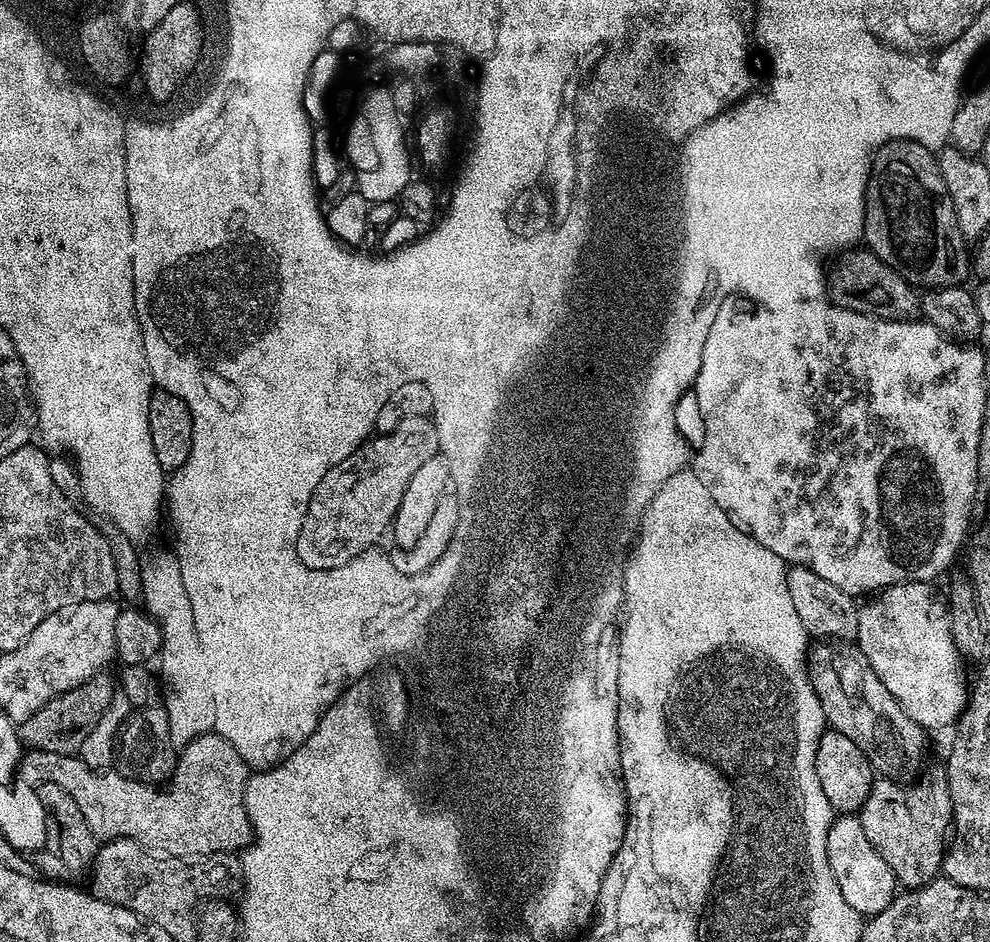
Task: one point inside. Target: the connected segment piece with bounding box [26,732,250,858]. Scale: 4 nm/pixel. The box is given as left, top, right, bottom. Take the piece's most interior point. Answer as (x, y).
(201, 811)

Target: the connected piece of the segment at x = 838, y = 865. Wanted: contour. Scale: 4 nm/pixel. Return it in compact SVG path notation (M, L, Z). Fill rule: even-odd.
M840 814L833 819L832 828L828 831L826 854L830 862L830 870L834 874L834 882L838 882L838 890L842 890L842 898L846 898L848 905L855 912L859 912L861 917L874 917L882 910L886 910L886 906L892 904L892 898L898 892L896 876L890 870L890 866L886 866L882 854L878 854L878 850L874 850L874 846L870 846L870 838L866 838L866 830L862 830L859 815Z

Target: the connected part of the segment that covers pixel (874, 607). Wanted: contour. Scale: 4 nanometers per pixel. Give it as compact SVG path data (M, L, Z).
M907 580L904 584L892 584L885 588L882 592L884 600L863 605L856 640L866 658L872 661L878 678L882 678L882 686L894 694L902 710L906 710L906 714L910 714L920 728L951 729L969 705L970 684L964 681L965 665L952 637L952 619L948 616L945 597L941 593L939 596L932 587L931 583L922 580Z

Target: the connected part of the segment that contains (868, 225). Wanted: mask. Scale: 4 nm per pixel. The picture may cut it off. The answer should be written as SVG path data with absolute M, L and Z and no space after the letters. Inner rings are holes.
M894 140L888 144L884 144L875 154L872 161L872 170L868 177L868 191L867 191L867 204L865 206L865 222L863 243L866 245L867 251L879 258L882 262L886 262L895 270L899 272L909 284L919 286L924 290L931 290L934 288L954 288L965 283L964 279L967 278L968 272L970 276L970 252L966 247L964 235L960 233L960 227L956 221L956 211L948 197L946 190L946 182L940 173L940 166L934 152L924 145L920 145L916 141L910 140Z

